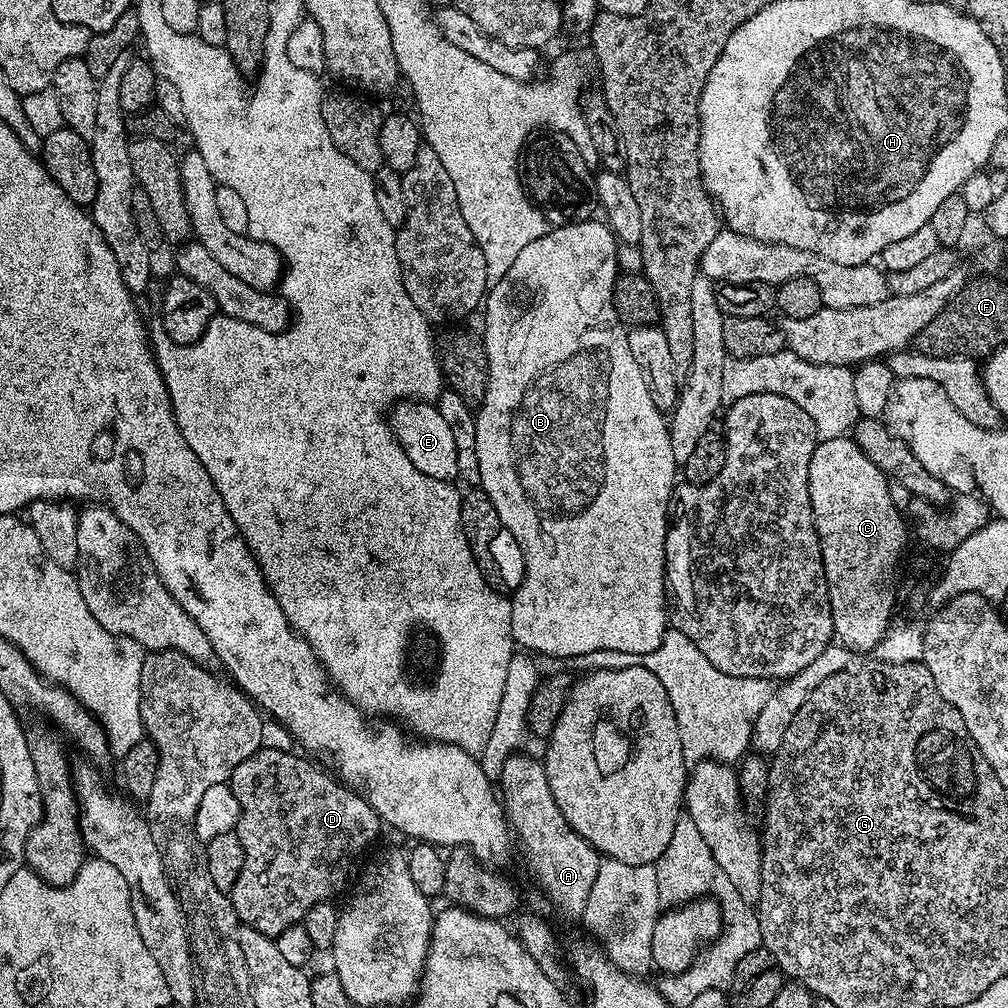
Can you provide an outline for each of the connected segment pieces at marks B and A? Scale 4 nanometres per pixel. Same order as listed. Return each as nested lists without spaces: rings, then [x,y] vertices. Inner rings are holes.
[[[600,218],[553,227],[545,236],[530,242],[530,246],[520,251],[510,270],[506,270],[503,278],[489,287],[482,305],[482,339],[488,359],[488,385],[484,400],[474,412],[479,487],[483,488],[490,502],[494,502],[498,518],[504,528],[510,530],[524,555],[524,580],[511,597],[513,641],[521,649],[542,656],[577,656],[594,650],[614,650],[626,653],[629,658],[643,658],[659,646],[669,627],[664,547],[670,523],[672,490],[678,480],[678,465],[674,450],[670,448],[669,421],[654,404],[648,379],[634,362],[634,354],[630,354],[629,329],[614,310],[612,291],[618,275],[617,245],[616,236]]]
[[[528,755],[510,756],[502,766],[498,788],[502,793],[504,811],[519,847],[521,844],[528,855],[528,864],[537,882],[544,887],[553,906],[564,916],[580,918],[590,899],[594,878],[598,878],[602,857],[572,829],[566,818],[562,818],[562,810],[558,810],[558,802],[554,802],[554,794],[550,794],[550,782],[546,782],[543,763]]]

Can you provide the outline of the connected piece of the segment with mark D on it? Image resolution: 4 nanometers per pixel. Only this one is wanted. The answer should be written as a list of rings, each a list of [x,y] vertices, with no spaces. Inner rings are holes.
[[[261,747],[259,752],[246,758],[246,762],[234,766],[230,781],[240,807],[234,831],[242,842],[244,855],[242,874],[238,874],[238,882],[234,882],[230,899],[236,919],[243,927],[275,938],[288,927],[299,925],[311,908],[335,901],[335,896],[349,887],[352,867],[361,863],[360,855],[375,842],[382,821],[359,791],[351,792],[304,756],[295,756],[284,748],[268,747]]]

